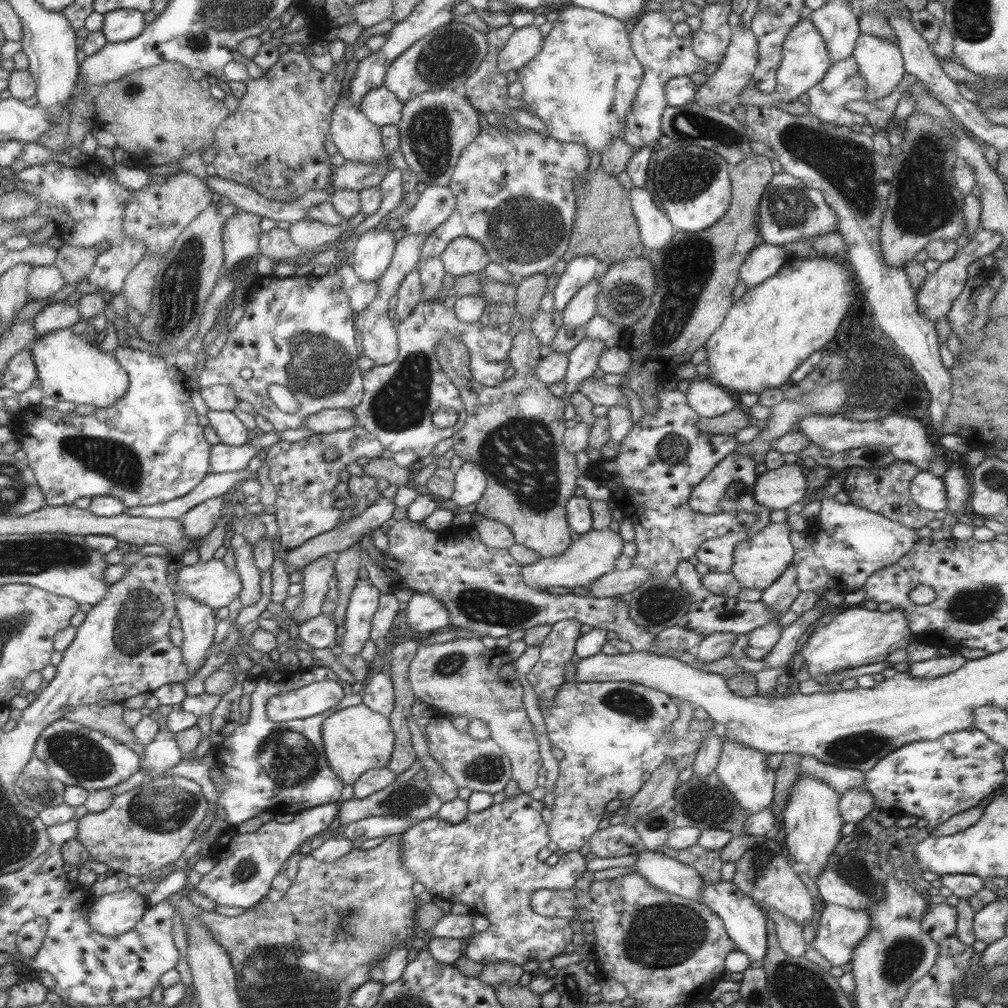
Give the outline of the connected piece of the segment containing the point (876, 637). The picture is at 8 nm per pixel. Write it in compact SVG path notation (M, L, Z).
M848 606L844 611L829 618L826 625L814 629L800 640L801 656L805 659L811 679L839 669L857 668L863 664L885 661L885 657L897 648L904 649L914 642L906 612L892 608L887 612L867 610L865 607Z

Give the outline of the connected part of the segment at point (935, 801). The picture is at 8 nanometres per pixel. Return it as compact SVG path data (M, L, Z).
M969 727L933 740L913 741L905 743L905 746L899 746L897 750L883 756L873 768L867 770L864 786L873 795L876 809L886 812L899 810L917 819L924 819L927 821L926 829L930 835L937 824L946 822L955 814L974 808L983 798L1003 786L1006 772L1003 769L1002 759L1005 754L1007 751L986 734Z

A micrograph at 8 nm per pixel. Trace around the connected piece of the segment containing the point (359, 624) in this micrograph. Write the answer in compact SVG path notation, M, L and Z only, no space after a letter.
M368 578L358 579L350 592L344 616L345 632L340 646L345 654L358 654L370 639L372 616L378 607L380 592Z

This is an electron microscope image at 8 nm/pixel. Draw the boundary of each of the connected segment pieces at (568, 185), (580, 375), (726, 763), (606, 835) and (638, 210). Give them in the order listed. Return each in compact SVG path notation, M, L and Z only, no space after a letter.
M477 110L480 131L472 145L463 148L448 187L456 196L454 211L424 240L420 258L439 257L455 237L469 237L481 243L491 262L496 262L517 279L533 276L554 266L562 258L571 234L575 212L573 179L583 174L590 154L579 143L564 143L522 128L521 133L502 133L492 128Z
M584 337L567 354L567 370L562 380L565 384L563 395L564 421L573 419L576 415L571 400L568 400L570 394L576 391L577 385L590 377L598 368L598 359L601 352L605 351L605 344L598 339Z
M722 741L721 756L714 770L721 786L735 798L737 806L745 812L745 816L759 813L769 807L774 799L774 771L769 769L765 754L759 750L741 746L737 741Z
M613 824L603 830L595 830L589 837L590 851L599 858L613 858L645 851L634 828Z
M632 187L628 191L641 244L649 250L657 250L665 246L665 243L669 242L676 233L668 216L661 208L655 206L651 194L646 189Z

